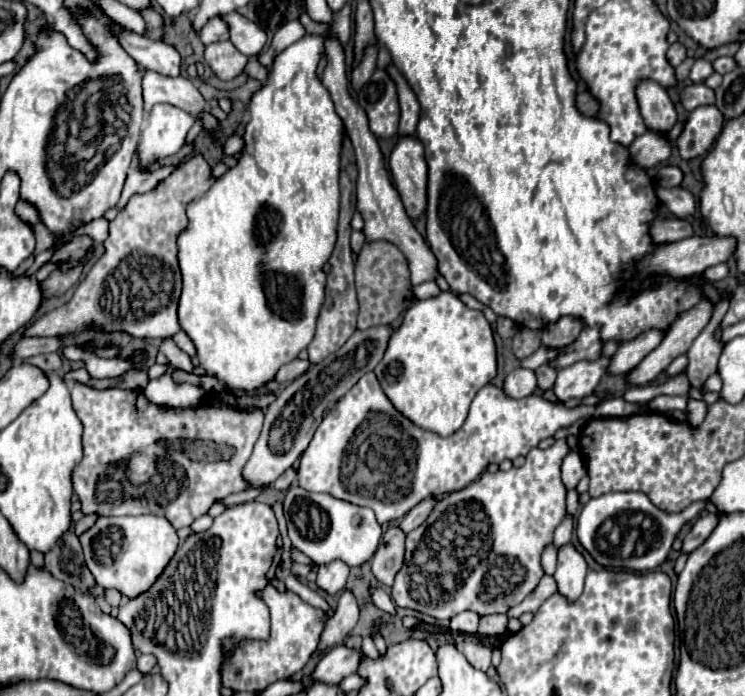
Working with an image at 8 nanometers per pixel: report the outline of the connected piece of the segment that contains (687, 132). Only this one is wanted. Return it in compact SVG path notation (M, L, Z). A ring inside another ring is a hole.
M697 107L685 121L685 127L677 139L677 149L683 159L707 155L715 139L723 129L723 115L717 107Z

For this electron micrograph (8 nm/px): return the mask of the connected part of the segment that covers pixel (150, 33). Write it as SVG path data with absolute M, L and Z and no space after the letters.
M153 7L141 9L141 17L147 23L147 33L145 35L149 39L161 39L161 35L163 35L163 17Z

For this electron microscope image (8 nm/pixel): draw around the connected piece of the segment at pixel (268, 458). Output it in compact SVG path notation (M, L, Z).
M387 325L355 331L339 351L325 357L321 363L315 363L315 365L311 363L309 371L305 371L301 377L297 377L291 385L287 385L277 395L277 399L265 411L265 425L263 425L261 437L257 439L253 455L243 469L245 479L253 487L271 485L281 473L293 467L293 463L307 449L317 425L327 415L327 411L331 411L337 405L337 401L365 373L373 371L375 365L381 361L389 335L391 335L391 329Z

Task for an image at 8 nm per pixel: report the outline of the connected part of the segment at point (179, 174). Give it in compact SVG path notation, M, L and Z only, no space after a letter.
M193 153L187 157L187 161L179 163L177 169L163 181L157 183L147 193L137 193L131 195L129 203L119 211L119 215L109 223L109 235L103 241L105 245L105 255L91 267L87 277L81 281L77 287L73 299L39 317L33 325L25 327L25 337L55 337L61 333L69 331L81 331L87 329L89 325L103 327L107 331L127 331L133 337L149 337L149 339L165 339L173 337L181 327L177 321L177 301L181 295L181 273L177 265L177 235L185 229L187 217L185 217L185 207L201 197L209 187L211 187L211 167L205 161L201 153Z

